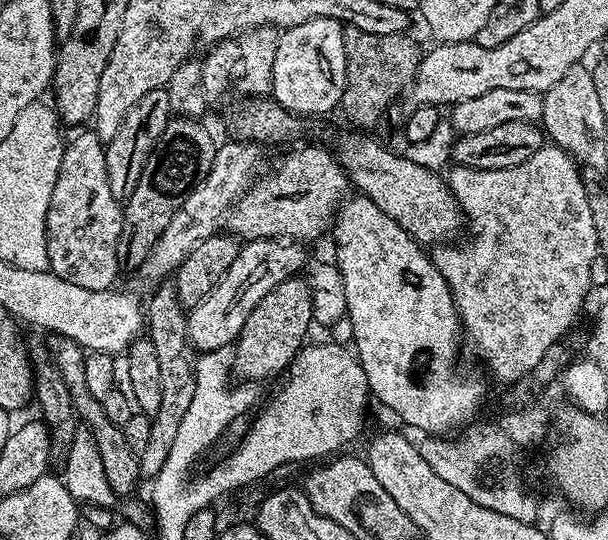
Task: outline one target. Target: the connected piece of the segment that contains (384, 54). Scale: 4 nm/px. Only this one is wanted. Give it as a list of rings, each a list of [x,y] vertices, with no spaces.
[[[346,26],[343,30],[347,57],[346,87],[342,93],[341,111],[359,129],[371,129],[392,105],[393,101],[406,92],[415,79],[423,56],[418,43],[403,32],[401,34],[366,33],[356,26]]]

